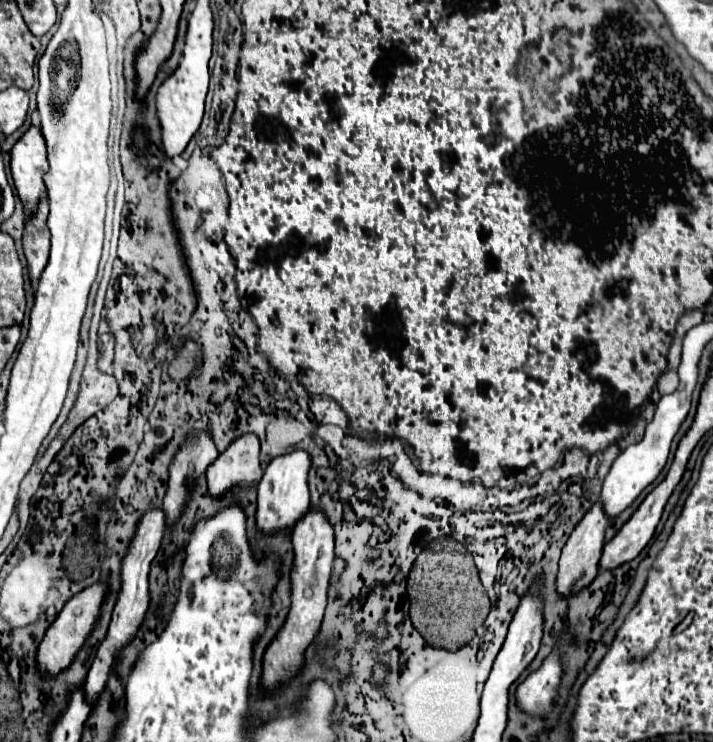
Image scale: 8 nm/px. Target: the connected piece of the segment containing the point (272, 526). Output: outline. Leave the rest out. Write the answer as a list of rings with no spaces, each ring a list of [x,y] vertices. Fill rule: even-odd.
[[[293,449],[289,453],[273,457],[265,471],[263,477],[257,485],[259,497],[257,497],[257,525],[265,533],[281,529],[281,527],[293,527],[303,513],[309,509],[309,469],[311,469],[311,455],[305,449]]]

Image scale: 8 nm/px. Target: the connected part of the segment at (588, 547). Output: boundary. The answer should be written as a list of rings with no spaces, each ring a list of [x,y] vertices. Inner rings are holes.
[[[597,501],[587,513],[585,517],[577,523],[575,531],[571,533],[571,537],[567,539],[563,553],[561,553],[561,561],[559,561],[559,575],[557,575],[557,591],[561,595],[569,595],[579,591],[583,585],[589,585],[591,579],[599,573],[599,561],[601,561],[601,553],[603,553],[603,545],[605,545],[605,531],[611,523],[611,517],[607,517],[603,513],[603,503]]]

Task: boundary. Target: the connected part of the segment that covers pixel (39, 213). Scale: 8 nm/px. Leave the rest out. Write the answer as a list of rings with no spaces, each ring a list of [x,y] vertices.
[[[41,197],[37,211],[27,215],[25,231],[23,231],[23,251],[27,257],[29,279],[31,279],[33,289],[37,289],[37,281],[49,259],[47,215],[49,215],[49,201],[47,201],[47,197]]]

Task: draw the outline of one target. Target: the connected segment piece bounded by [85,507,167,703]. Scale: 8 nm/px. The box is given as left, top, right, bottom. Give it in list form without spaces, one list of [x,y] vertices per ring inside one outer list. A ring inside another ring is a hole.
[[[159,507],[149,509],[137,521],[135,535],[133,535],[133,539],[129,543],[127,555],[121,561],[121,591],[119,591],[117,601],[115,601],[109,633],[107,633],[107,639],[101,643],[101,647],[97,651],[97,657],[95,657],[95,661],[93,661],[93,665],[91,665],[89,673],[87,673],[87,679],[85,679],[85,689],[87,689],[87,697],[91,699],[91,703],[95,703],[99,693],[103,691],[103,687],[107,683],[107,675],[109,675],[111,665],[113,665],[113,659],[135,637],[135,633],[137,633],[137,629],[139,629],[139,625],[141,625],[141,621],[145,617],[145,611],[147,611],[147,605],[149,605],[149,585],[147,585],[149,565],[151,565],[151,561],[155,559],[155,555],[157,555],[157,551],[161,547],[161,539],[163,539],[165,529],[167,529],[165,521],[167,521],[167,517],[165,517],[163,509],[159,509]]]

